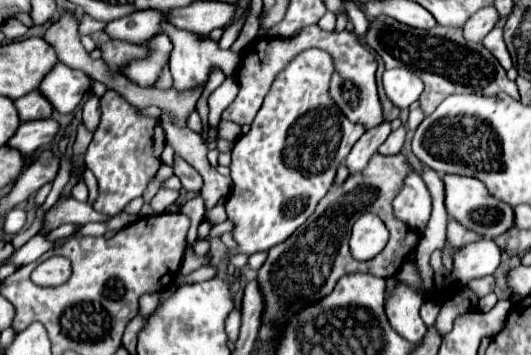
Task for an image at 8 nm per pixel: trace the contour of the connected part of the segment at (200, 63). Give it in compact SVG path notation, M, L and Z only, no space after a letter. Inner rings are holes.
M164 19L164 33L172 39L172 45L174 45L172 55L170 55L170 73L174 77L176 89L190 89L200 83L206 83L212 65L218 65L222 69L234 69L234 65L238 61L238 55L234 55L230 51L220 51L218 43L212 37L204 37L204 35L186 31L186 29L178 29L168 19Z

